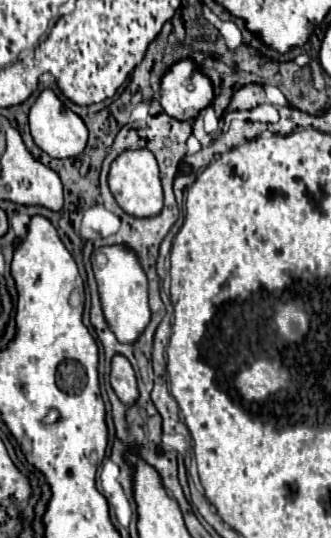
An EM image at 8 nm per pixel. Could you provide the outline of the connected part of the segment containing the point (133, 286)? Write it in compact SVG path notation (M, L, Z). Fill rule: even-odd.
M122 243L106 245L100 249L94 249L92 269L96 275L104 315L106 315L112 331L116 333L118 341L130 341L130 343L136 341L150 321L148 281L146 281L146 273L140 265L138 255L134 255L134 251L126 251L126 247L122 247Z

